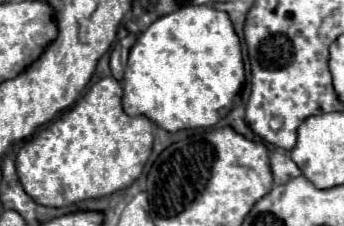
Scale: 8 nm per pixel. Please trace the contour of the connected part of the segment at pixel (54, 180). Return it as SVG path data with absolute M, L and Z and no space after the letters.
M101 78L97 84L89 88L85 96L81 96L75 106L63 112L57 120L49 122L43 130L39 130L31 140L23 144L17 154L17 174L23 184L23 190L41 206L63 207L87 198L109 196L115 190L129 188L139 174L147 158L151 156L153 146L153 122L145 116L127 116L121 108L121 84L113 78Z

